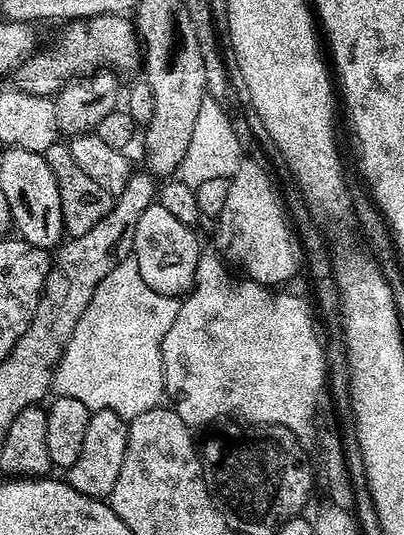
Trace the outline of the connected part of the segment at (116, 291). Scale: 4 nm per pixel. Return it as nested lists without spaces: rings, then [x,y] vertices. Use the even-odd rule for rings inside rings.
[[[133,259],[119,261],[114,270],[98,284],[84,315],[80,315],[80,323],[76,323],[76,331],[72,331],[72,339],[68,339],[68,347],[54,370],[53,388],[63,397],[80,399],[80,403],[92,411],[116,411],[116,415],[127,419],[159,408],[166,391],[162,370],[162,340],[176,319],[179,304],[179,298],[165,297],[152,291],[152,287],[140,279],[138,264]]]

